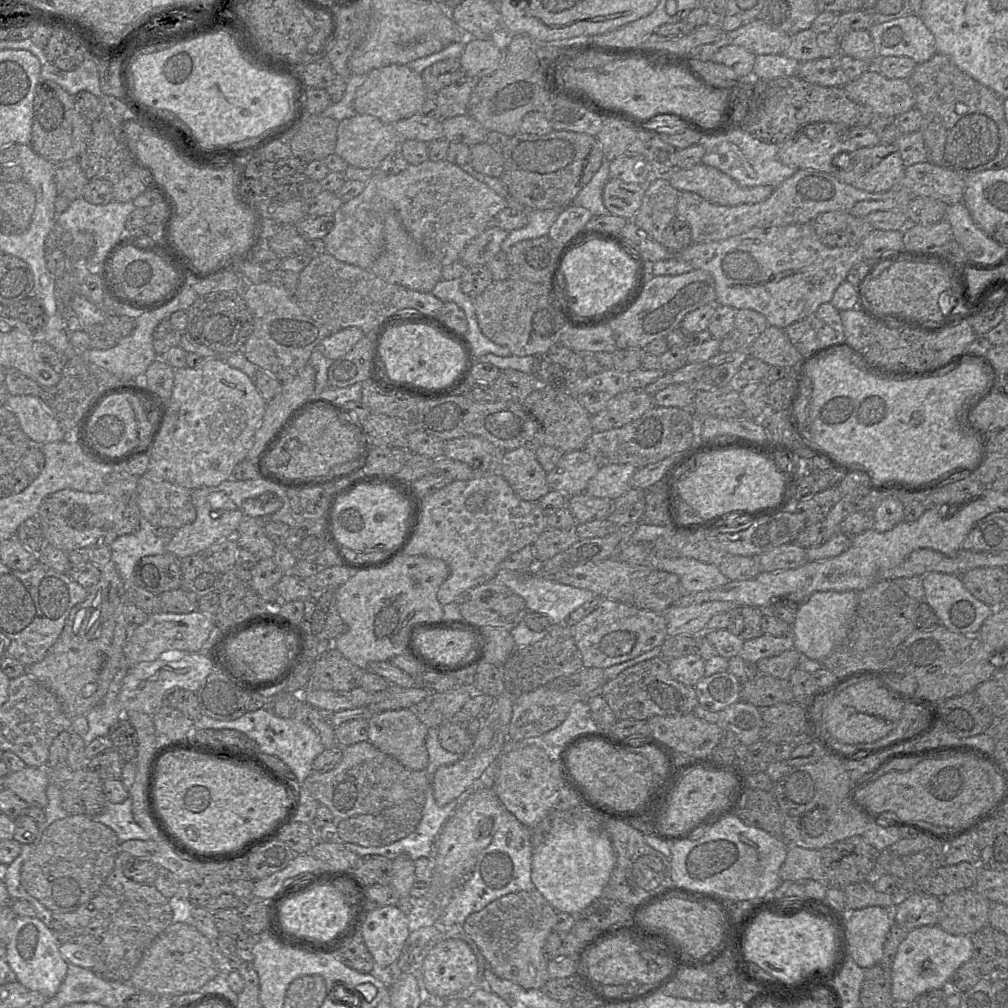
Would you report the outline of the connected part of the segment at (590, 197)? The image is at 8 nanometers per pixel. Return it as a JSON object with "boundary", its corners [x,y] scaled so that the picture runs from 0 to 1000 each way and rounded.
{"boundary":[[[599,155],[599,160],[593,170],[588,174],[586,179],[575,188],[572,194],[569,196],[568,201],[565,203],[577,204],[582,206],[588,213],[603,213],[606,212],[600,205],[597,189],[598,186],[605,177],[604,165],[606,160],[602,160]]]}

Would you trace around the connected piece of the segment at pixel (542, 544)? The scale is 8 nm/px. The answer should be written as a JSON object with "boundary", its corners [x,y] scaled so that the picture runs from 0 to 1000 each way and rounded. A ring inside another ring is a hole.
{"boundary":[[[543,523],[531,537],[532,560],[539,559],[567,542],[573,533],[568,526]]]}

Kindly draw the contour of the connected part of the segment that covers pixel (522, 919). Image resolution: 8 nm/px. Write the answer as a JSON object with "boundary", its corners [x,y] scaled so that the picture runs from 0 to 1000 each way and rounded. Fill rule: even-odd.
{"boundary":[[[532,882],[527,885],[515,884],[498,889],[468,906],[458,920],[493,969],[521,981],[538,981],[546,971],[541,936],[550,923],[553,906]]]}

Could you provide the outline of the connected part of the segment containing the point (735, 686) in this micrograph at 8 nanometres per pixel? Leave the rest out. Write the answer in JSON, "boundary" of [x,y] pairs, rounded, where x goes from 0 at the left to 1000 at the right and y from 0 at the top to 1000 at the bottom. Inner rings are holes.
{"boundary":[[[722,666],[697,672],[688,681],[692,699],[711,707],[734,694],[734,683],[732,673]]]}

